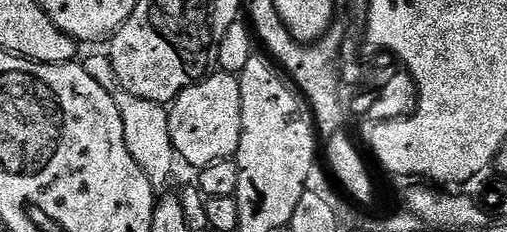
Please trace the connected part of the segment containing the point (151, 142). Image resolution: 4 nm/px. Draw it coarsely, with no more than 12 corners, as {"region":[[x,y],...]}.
{"region":[[109,54],[82,68],[116,101],[132,161],[155,189],[174,175],[170,112],[118,84]]}

